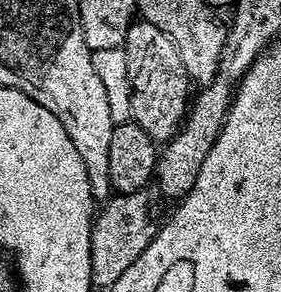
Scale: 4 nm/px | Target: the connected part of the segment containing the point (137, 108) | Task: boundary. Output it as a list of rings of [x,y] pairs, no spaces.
[[[148,21],[132,22],[123,44],[127,77],[130,79],[130,113],[132,121],[156,143],[165,143],[178,132],[189,103],[191,80],[173,41]]]

